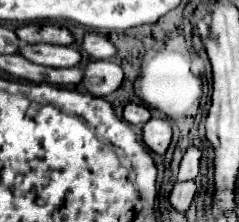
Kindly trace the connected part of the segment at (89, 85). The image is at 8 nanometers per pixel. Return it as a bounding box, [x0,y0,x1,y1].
[84,60,124,96]

